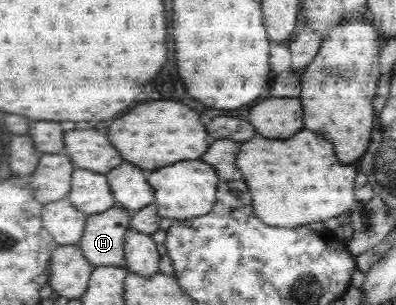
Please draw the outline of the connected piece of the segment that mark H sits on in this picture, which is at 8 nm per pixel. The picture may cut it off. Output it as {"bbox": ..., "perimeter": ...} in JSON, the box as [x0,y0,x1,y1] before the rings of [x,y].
{"bbox":[78,206,131,267],"perimeter":[[[120,206],[104,213],[91,214],[78,245],[95,267],[126,267],[124,246],[130,227],[131,212]]]}

